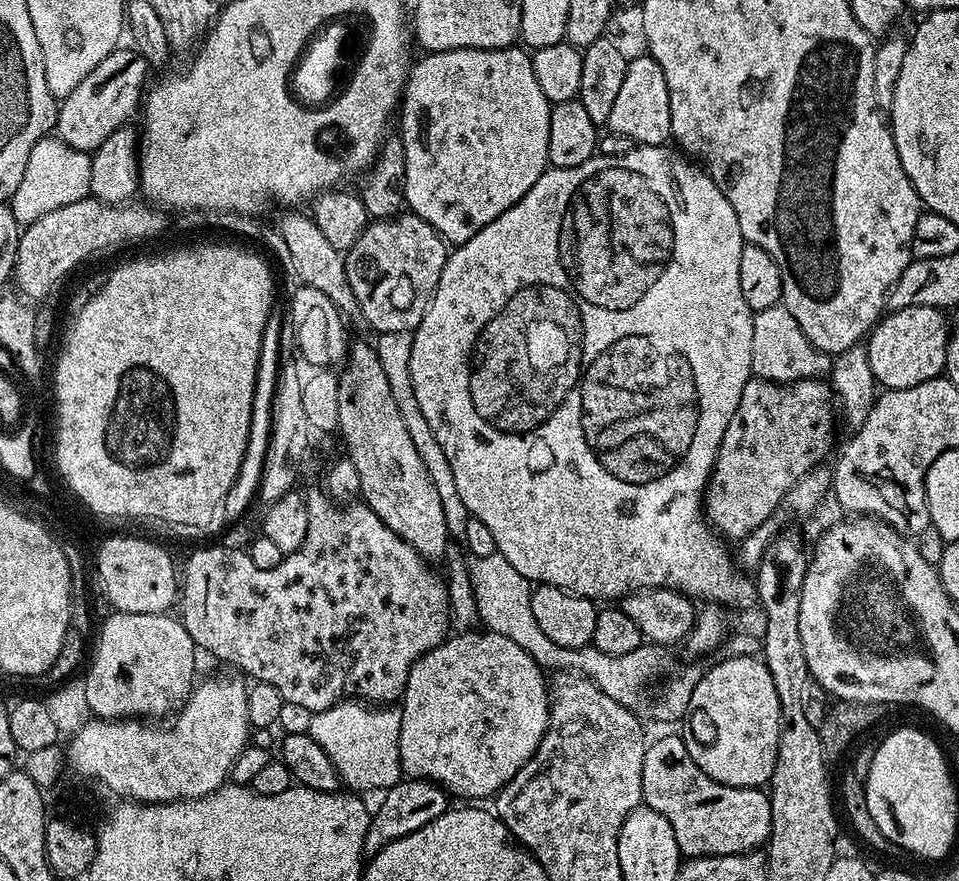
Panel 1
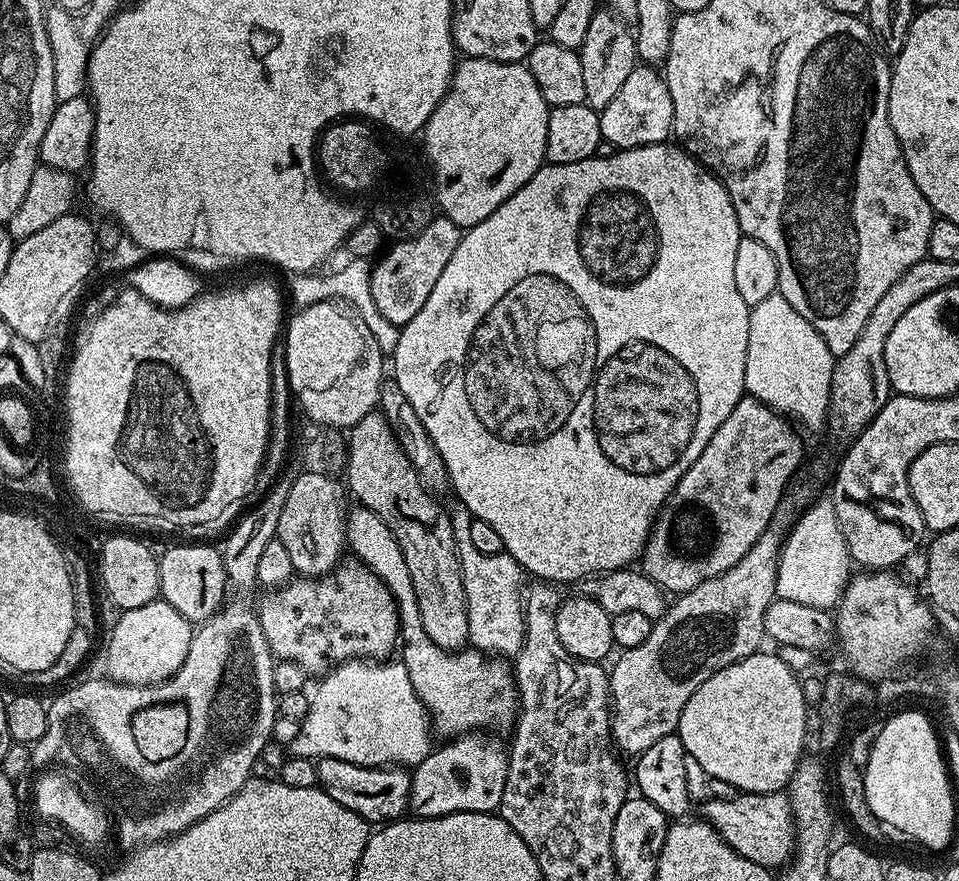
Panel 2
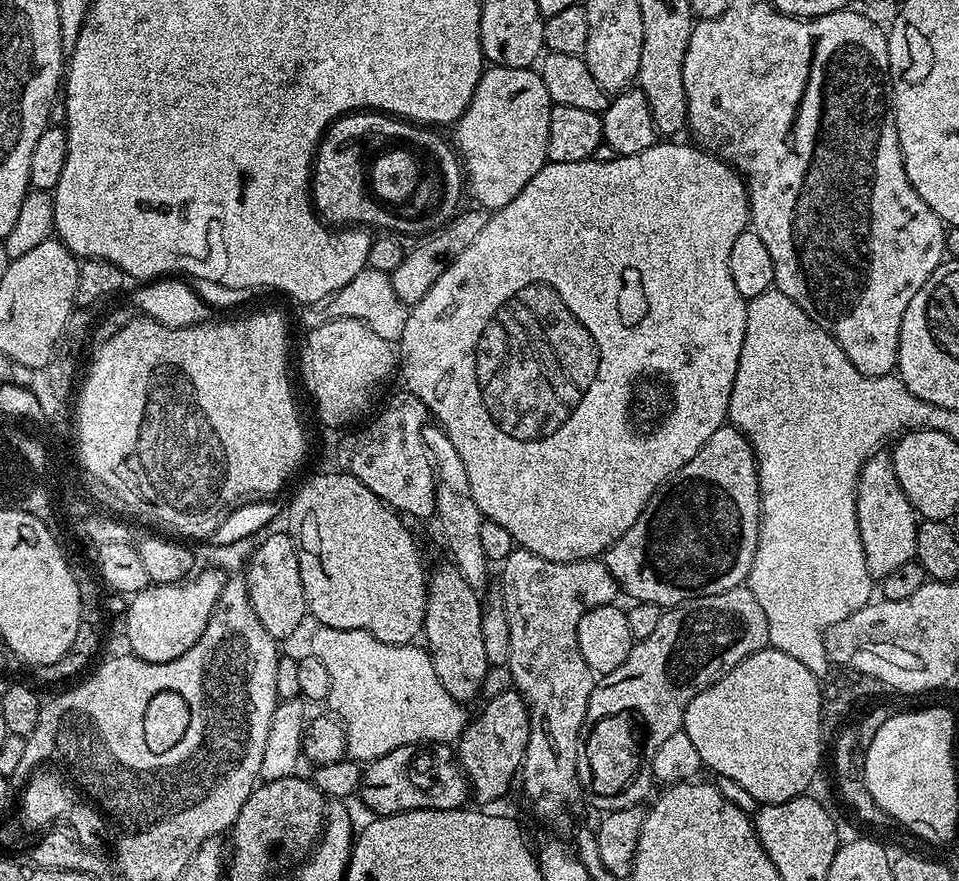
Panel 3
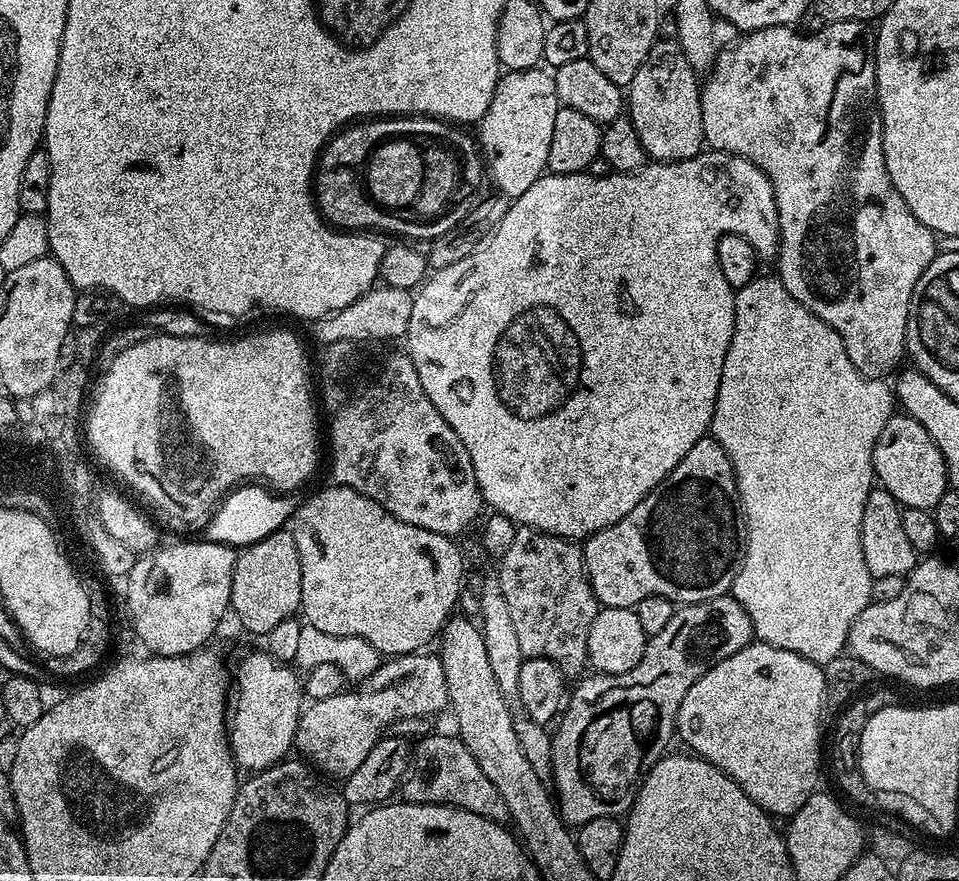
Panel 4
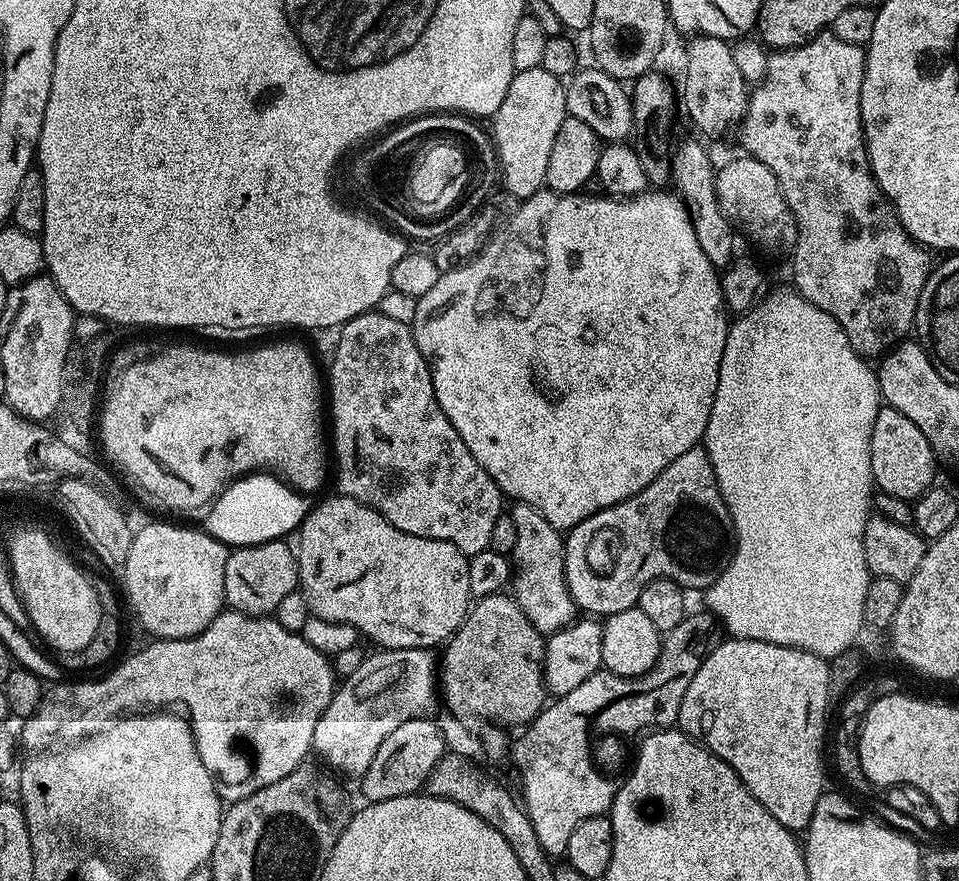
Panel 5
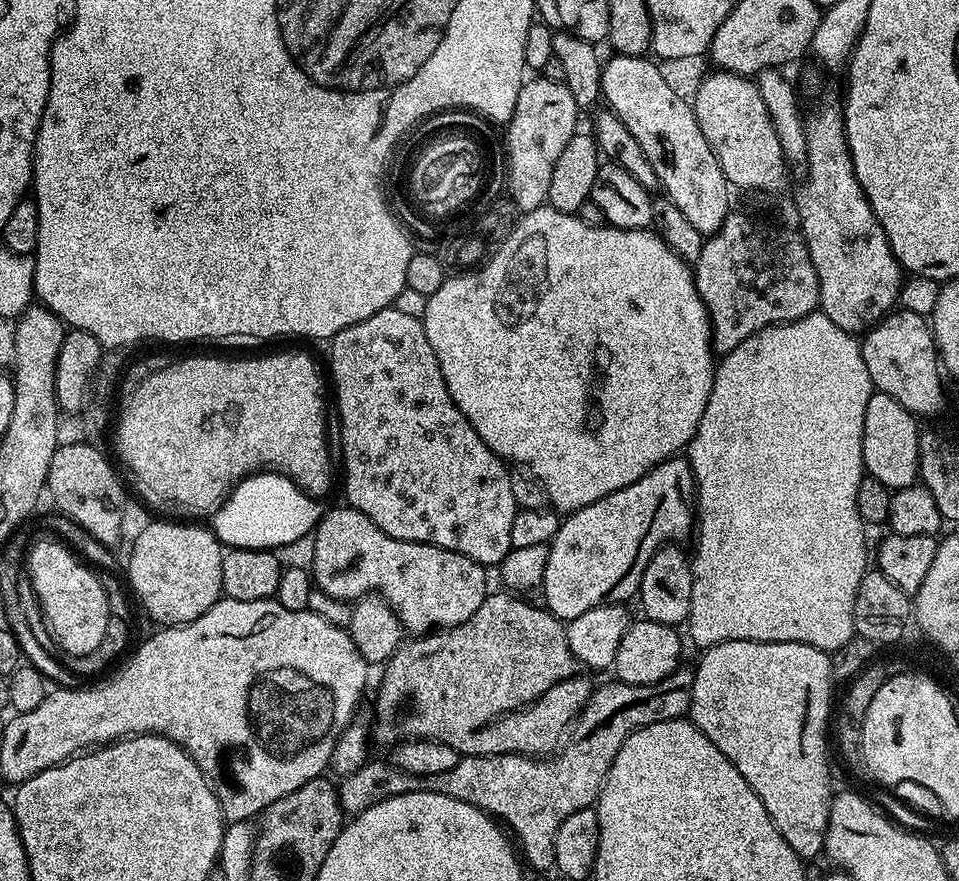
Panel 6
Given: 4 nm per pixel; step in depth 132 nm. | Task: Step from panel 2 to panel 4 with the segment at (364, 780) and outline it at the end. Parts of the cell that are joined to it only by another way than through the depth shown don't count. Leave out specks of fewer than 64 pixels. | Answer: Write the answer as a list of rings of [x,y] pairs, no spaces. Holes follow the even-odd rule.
[[[451,735],[419,737],[421,740],[411,749],[410,763],[402,781],[403,799],[410,804],[448,804],[496,824],[507,825],[510,817],[506,802],[502,802],[502,794],[498,794],[494,782],[482,774],[482,766],[474,762],[474,754],[466,750],[459,735]]]

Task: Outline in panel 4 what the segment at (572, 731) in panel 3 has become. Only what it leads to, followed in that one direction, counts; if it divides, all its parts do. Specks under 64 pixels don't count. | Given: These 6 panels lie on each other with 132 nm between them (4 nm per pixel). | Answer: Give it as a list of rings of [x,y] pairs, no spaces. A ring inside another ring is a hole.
[[[520,526],[516,529],[510,550],[506,550],[504,557],[499,560],[498,568],[502,594],[510,606],[511,621],[514,622],[515,637],[518,638],[522,656],[529,660],[549,660],[560,667],[565,677],[579,677],[585,671],[583,668],[586,668],[585,645],[590,634],[590,622],[594,622],[602,607],[588,581],[581,545],[565,540],[563,536],[549,536],[536,528]]]

